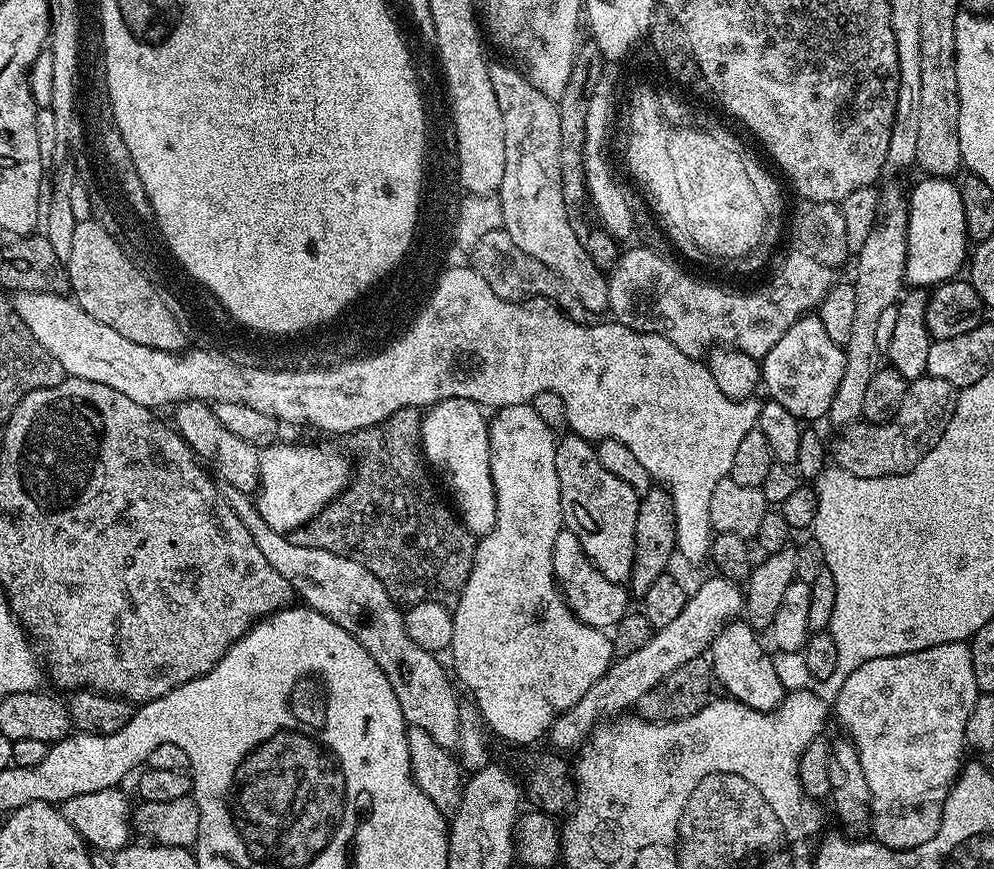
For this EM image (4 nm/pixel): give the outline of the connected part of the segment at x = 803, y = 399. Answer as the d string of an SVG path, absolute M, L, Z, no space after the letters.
M816 314L803 316L798 322L794 322L794 326L790 326L790 330L786 330L782 338L778 338L774 350L764 355L760 364L763 391L768 391L767 395L771 399L786 406L786 410L790 410L790 414L794 414L801 422L820 419L823 421L827 417L830 402L834 402L834 394L838 394L838 384L842 382L844 370L846 370L844 349L826 334L826 329Z

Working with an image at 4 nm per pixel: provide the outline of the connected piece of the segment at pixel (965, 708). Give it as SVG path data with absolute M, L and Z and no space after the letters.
M962 640L901 656L870 658L870 662L862 662L862 666L842 682L842 690L834 701L836 716L848 731L845 732L847 739L852 740L858 750L870 786L871 831L887 848L917 848L938 834L944 803L965 759L966 718L970 718L970 710L974 710L977 695L970 647Z

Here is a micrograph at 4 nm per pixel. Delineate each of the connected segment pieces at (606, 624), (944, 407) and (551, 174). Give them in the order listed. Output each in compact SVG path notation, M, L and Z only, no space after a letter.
M561 530L558 538L554 538L552 551L552 569L556 575L556 582L564 594L564 601L568 607L586 626L594 626L605 630L615 629L623 616L630 611L630 592L625 585L610 582L602 570L581 550L576 535L567 530Z
M927 374L909 383L906 398L898 414L885 424L856 422L845 427L836 441L831 441L830 456L835 467L858 478L882 478L909 472L942 438L950 418L956 412L958 390L942 378Z
M493 63L490 68L490 82L498 98L498 110L502 110L502 130L506 134L506 170L502 174L498 193L502 227L510 234L518 250L526 250L530 258L538 258L542 266L550 266L550 270L566 278L589 314L607 313L608 277L584 244L578 242L578 234L574 234L570 218L566 214L566 202L562 202L562 170L558 162L558 150L562 146L562 122L558 122L560 109L557 101L546 98L542 90L534 90L534 86L525 79L522 72L504 64Z

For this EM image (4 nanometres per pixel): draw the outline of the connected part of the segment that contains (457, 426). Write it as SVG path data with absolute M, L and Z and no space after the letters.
M462 398L433 404L423 413L420 421L420 446L427 463L444 475L452 491L451 503L460 521L477 538L486 535L496 525L496 495L490 474L489 423L485 409L472 400Z

